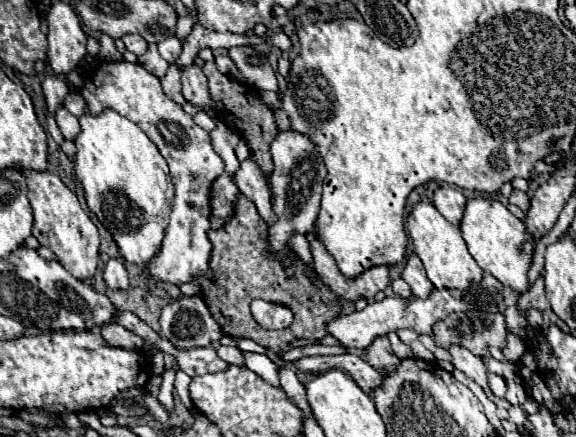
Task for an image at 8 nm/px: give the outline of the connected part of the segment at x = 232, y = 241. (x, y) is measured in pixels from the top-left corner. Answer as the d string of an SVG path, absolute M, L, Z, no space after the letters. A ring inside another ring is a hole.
M240 195L234 217L218 231L208 233L212 241L212 261L208 273L198 277L198 283L204 291L204 303L208 305L212 317L222 327L224 335L230 337L246 337L256 343L268 347L268 357L284 367L286 363L280 359L280 351L288 351L288 343L294 339L320 339L324 333L324 321L332 321L332 317L340 315L338 297L320 281L318 275L310 275L306 265L294 255L294 265L286 271L280 265L280 255L272 257L268 253L268 227L256 211L256 205ZM254 299L264 299L272 303L288 305L294 313L294 323L282 331L264 331L254 321L250 313L250 303Z

